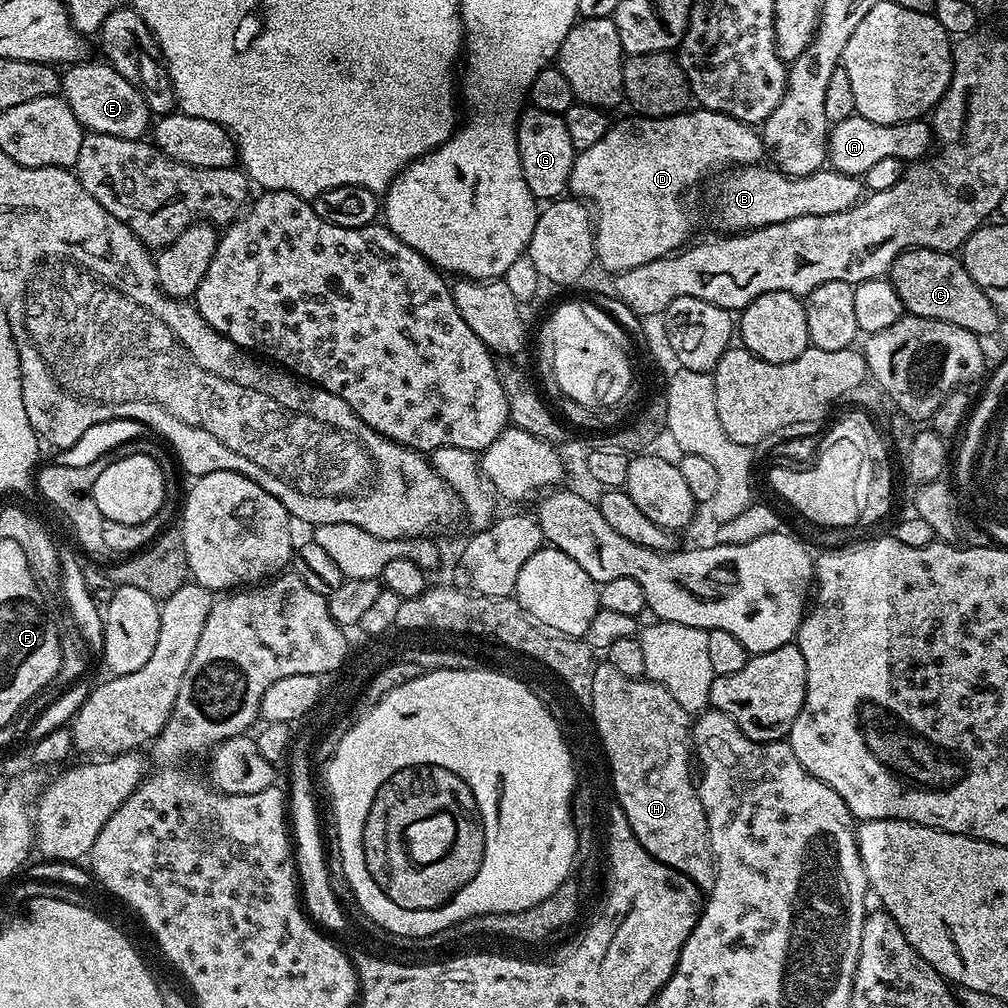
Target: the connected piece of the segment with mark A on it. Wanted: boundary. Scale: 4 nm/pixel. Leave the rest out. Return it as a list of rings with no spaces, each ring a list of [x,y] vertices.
[[[854,115],[831,125],[828,133],[828,164],[833,172],[863,178],[866,170],[870,170],[870,166],[874,166],[882,158],[915,162],[925,159],[933,148],[934,133],[927,119],[907,120],[901,124],[883,124]]]

